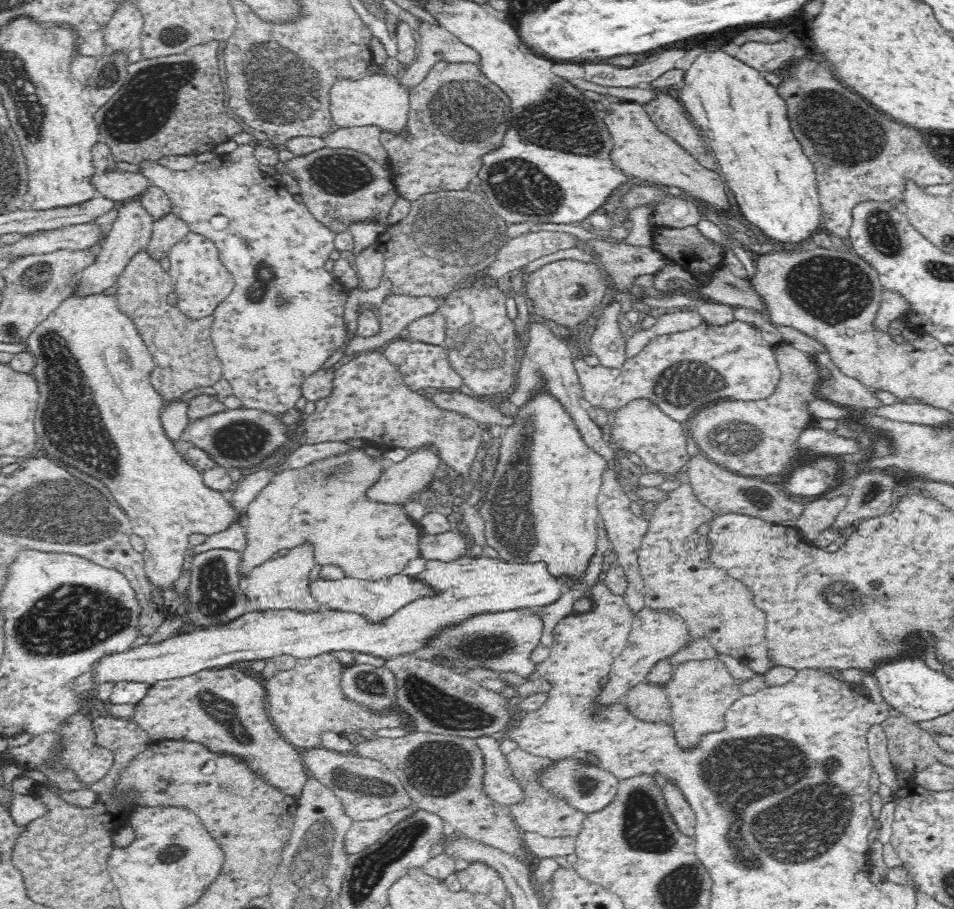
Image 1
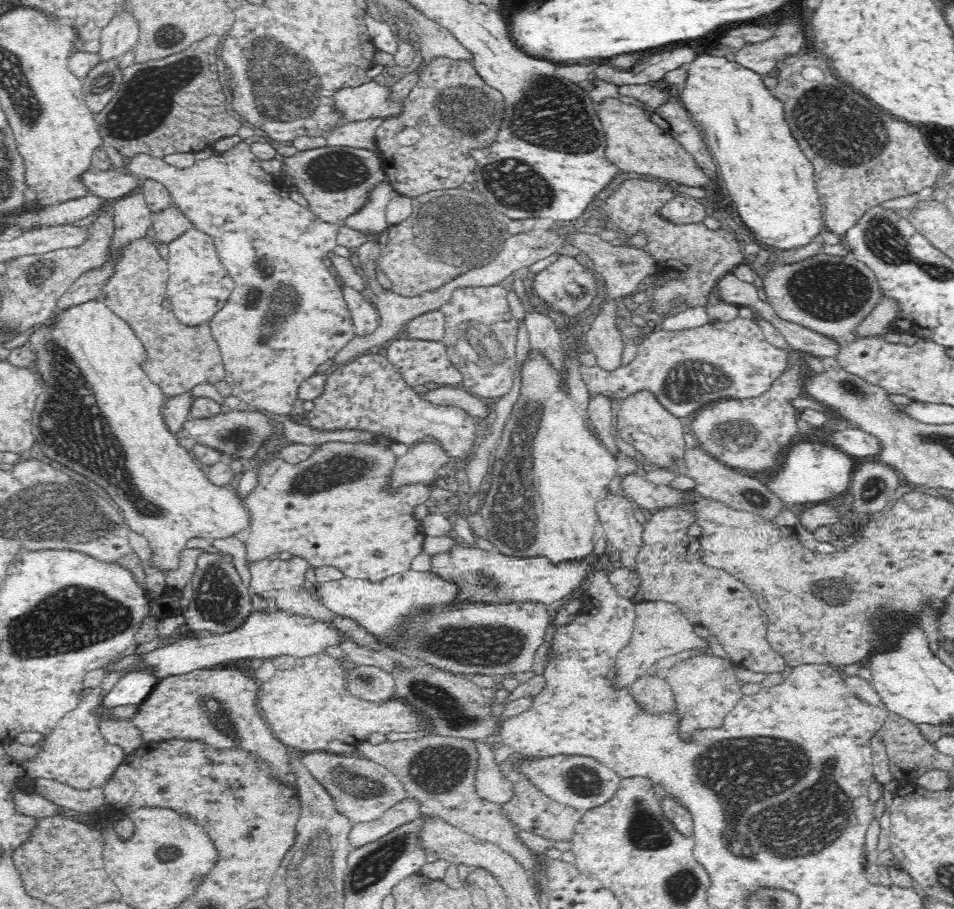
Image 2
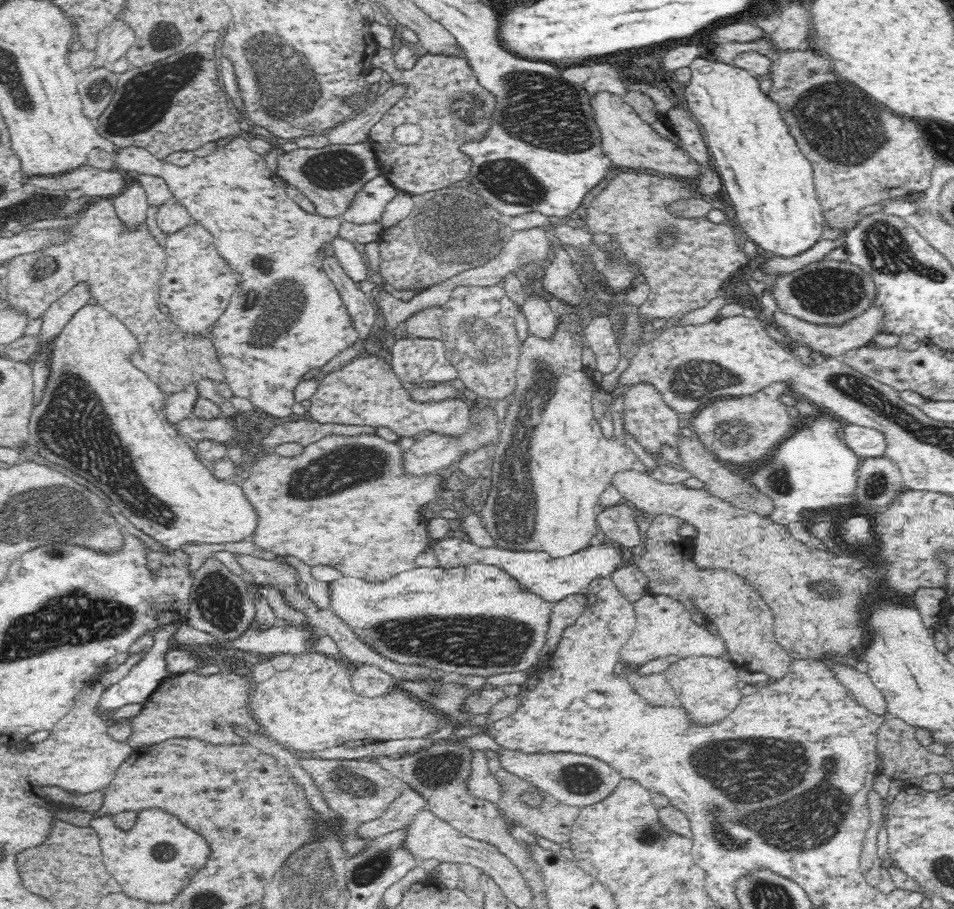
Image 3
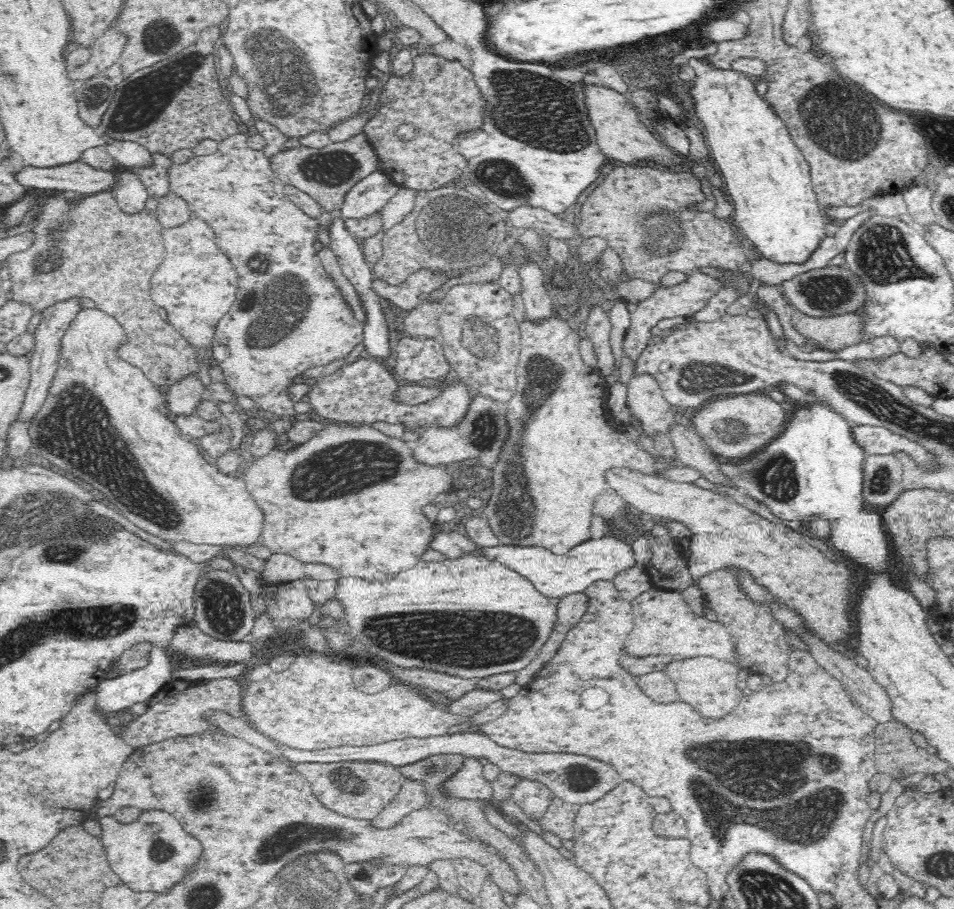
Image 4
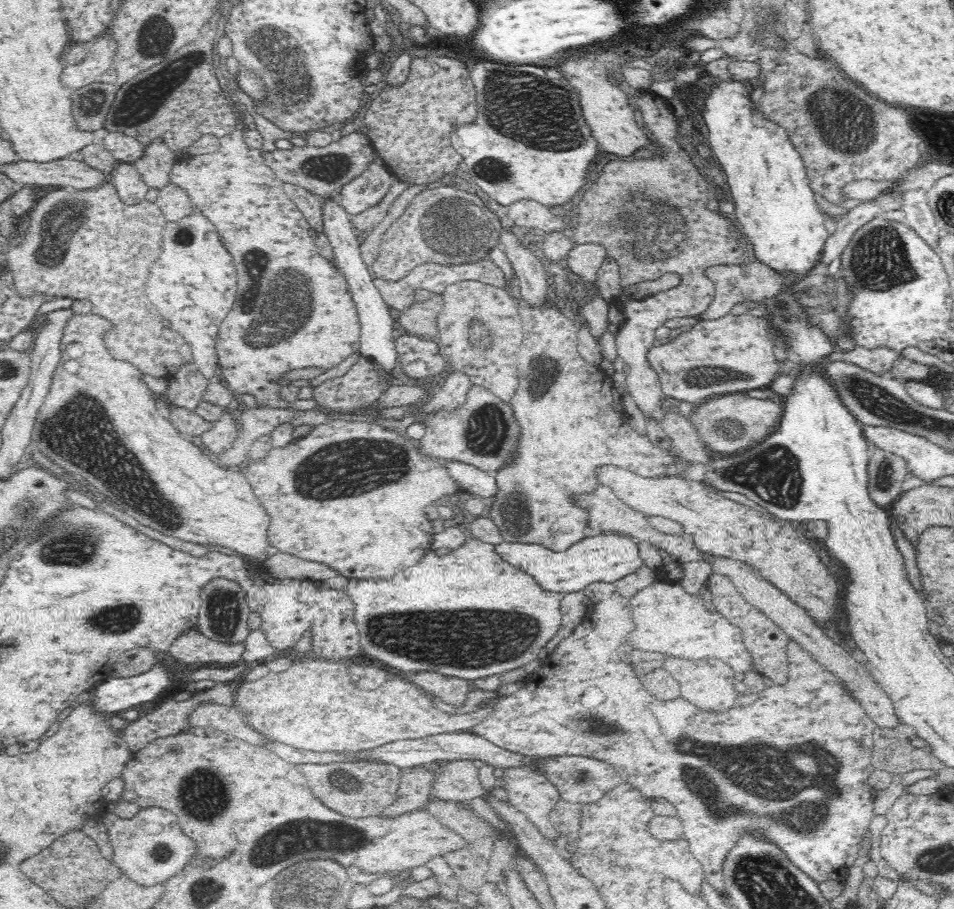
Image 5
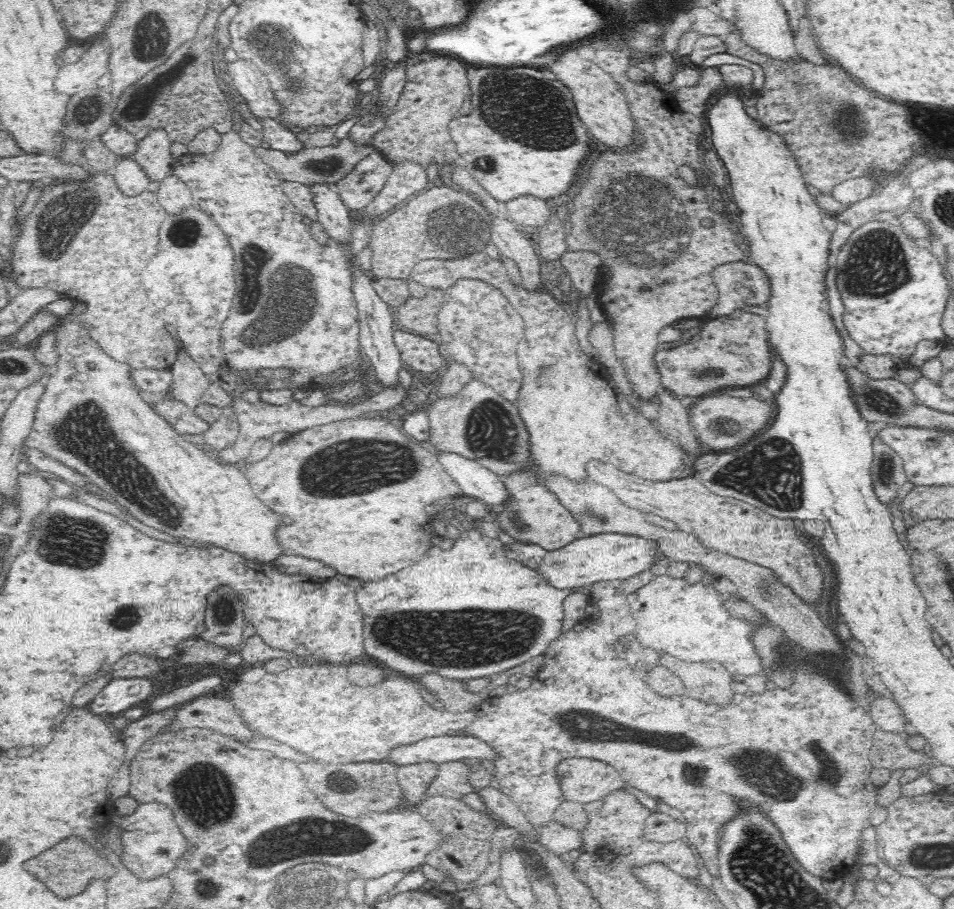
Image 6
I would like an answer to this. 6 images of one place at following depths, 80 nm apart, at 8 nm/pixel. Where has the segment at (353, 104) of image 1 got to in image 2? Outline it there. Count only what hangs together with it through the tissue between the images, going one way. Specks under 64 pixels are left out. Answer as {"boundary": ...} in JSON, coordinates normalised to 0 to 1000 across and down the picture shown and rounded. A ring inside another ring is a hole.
{"boundary":[[[399,87],[385,88],[374,96],[358,96],[350,102],[349,110],[355,121],[355,134],[373,134],[390,128],[398,131],[413,128],[421,121],[421,111],[409,109],[409,98]]]}

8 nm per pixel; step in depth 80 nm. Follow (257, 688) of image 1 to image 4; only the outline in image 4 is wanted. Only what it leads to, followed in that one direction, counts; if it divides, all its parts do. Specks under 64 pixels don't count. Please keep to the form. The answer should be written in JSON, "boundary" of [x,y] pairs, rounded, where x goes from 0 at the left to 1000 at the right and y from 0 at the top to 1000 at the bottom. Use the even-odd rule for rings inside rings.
{"boundary":[[[256,746],[203,750],[182,748],[170,756],[170,759],[156,770],[152,785],[143,787],[138,794],[131,796],[128,811],[142,825],[180,811],[199,811],[203,807],[224,805],[227,800],[212,791],[212,785],[218,781],[234,781],[239,787],[257,790],[252,776],[256,750]]]}

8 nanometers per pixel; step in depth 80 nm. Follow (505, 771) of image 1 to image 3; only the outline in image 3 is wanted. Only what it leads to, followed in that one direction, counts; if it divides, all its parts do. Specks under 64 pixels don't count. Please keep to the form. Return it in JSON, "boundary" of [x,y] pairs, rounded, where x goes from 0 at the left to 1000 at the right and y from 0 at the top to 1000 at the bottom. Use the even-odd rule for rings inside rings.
{"boundary":[[[509,826],[496,827],[493,836],[493,855],[487,862],[494,876],[521,883],[526,877],[526,869],[521,856],[512,849],[513,832]]]}

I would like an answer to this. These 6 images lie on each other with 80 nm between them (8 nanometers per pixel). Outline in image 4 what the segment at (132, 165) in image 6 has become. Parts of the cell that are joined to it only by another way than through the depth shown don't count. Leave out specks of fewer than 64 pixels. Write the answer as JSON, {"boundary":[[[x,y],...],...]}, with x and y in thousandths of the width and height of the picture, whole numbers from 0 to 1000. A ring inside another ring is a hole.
{"boundary":[[[133,185],[122,194],[123,200],[117,211],[124,222],[124,228],[136,235],[152,229],[156,212],[145,193]]]}

